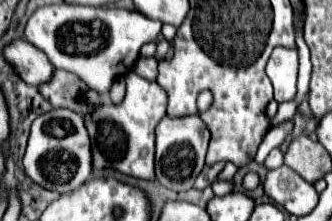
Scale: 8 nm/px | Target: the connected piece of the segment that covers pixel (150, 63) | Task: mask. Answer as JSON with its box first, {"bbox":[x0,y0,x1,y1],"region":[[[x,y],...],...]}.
{"bbox":[134,58,156,80],"region":[[[138,58],[136,66],[134,66],[134,72],[142,78],[154,80],[156,78],[156,58]]]}

